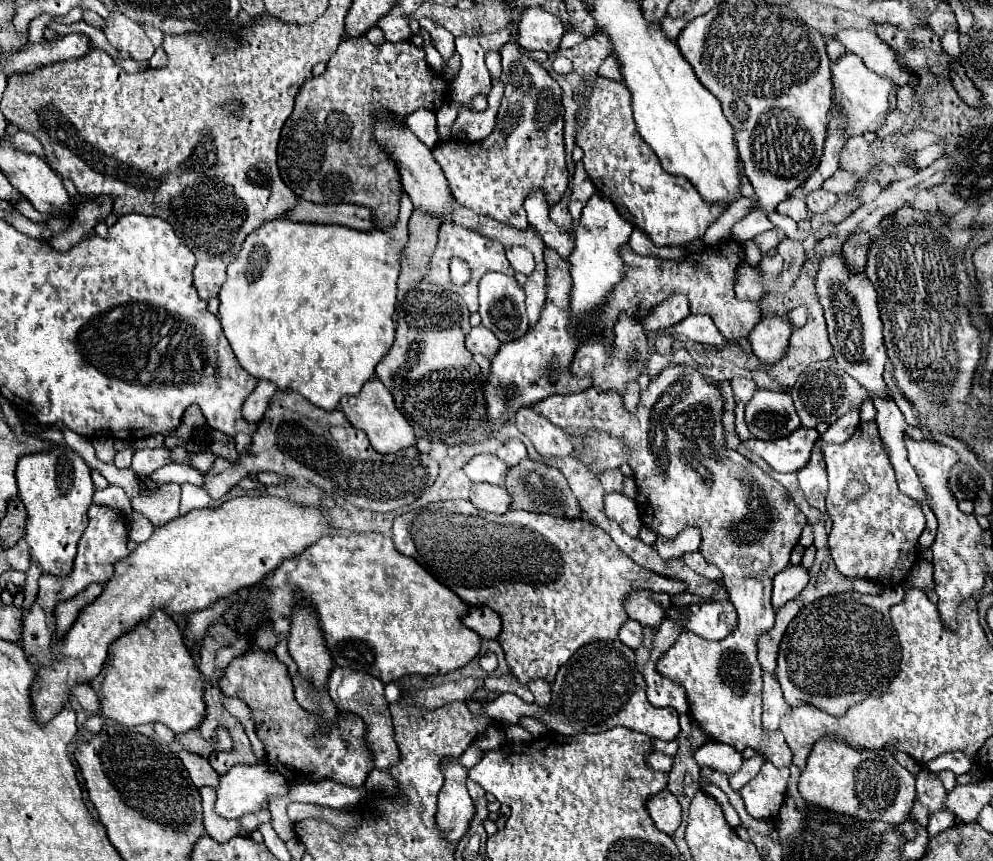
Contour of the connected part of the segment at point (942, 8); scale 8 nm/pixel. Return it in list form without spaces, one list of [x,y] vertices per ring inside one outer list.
[[[941,3],[937,7],[937,11],[929,17],[929,27],[933,31],[937,31],[937,35],[945,35],[947,31],[957,31],[957,21],[955,21],[955,13],[951,11],[951,7],[947,3]]]

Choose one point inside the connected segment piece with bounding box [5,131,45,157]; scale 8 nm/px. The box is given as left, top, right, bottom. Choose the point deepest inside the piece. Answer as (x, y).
(26, 141)

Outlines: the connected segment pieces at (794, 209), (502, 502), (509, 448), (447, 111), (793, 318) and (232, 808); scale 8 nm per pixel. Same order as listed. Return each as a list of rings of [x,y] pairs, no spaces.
[[[789,197],[789,199],[781,201],[775,211],[781,213],[781,215],[789,215],[793,221],[803,221],[803,219],[807,219],[805,201],[803,201],[803,199],[797,199],[797,197]]]
[[[473,483],[469,491],[469,499],[477,509],[493,515],[503,515],[511,503],[511,497],[505,491],[505,487],[491,485],[491,483]]]
[[[507,439],[499,449],[497,449],[497,457],[499,459],[503,459],[509,467],[513,467],[513,465],[517,465],[521,459],[525,459],[527,457],[527,449],[525,449],[525,445],[523,445],[523,441],[521,439]]]
[[[451,101],[451,103],[445,103],[441,111],[437,111],[437,133],[443,141],[451,139],[451,127],[457,119],[457,109],[459,109],[459,103]]]
[[[805,307],[791,309],[791,311],[787,313],[787,319],[789,319],[789,323],[791,323],[793,327],[801,327],[801,325],[805,325],[805,321],[807,321],[807,309],[805,309]]]
[[[259,763],[259,765],[235,765],[227,773],[219,775],[219,785],[215,787],[217,799],[215,799],[215,811],[221,817],[227,819],[239,819],[245,813],[255,813],[259,811],[271,795],[285,795],[289,789],[287,781],[277,773],[271,771],[269,765]]]

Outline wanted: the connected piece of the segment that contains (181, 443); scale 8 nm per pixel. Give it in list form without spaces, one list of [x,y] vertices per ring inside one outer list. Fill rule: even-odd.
[[[197,405],[189,407],[185,411],[183,423],[177,427],[177,431],[179,431],[179,437],[165,439],[165,447],[169,447],[169,449],[185,447],[193,453],[209,451],[215,457],[223,457],[231,463],[235,463],[239,459],[239,453],[235,451],[235,441],[231,437],[207,427]]]

